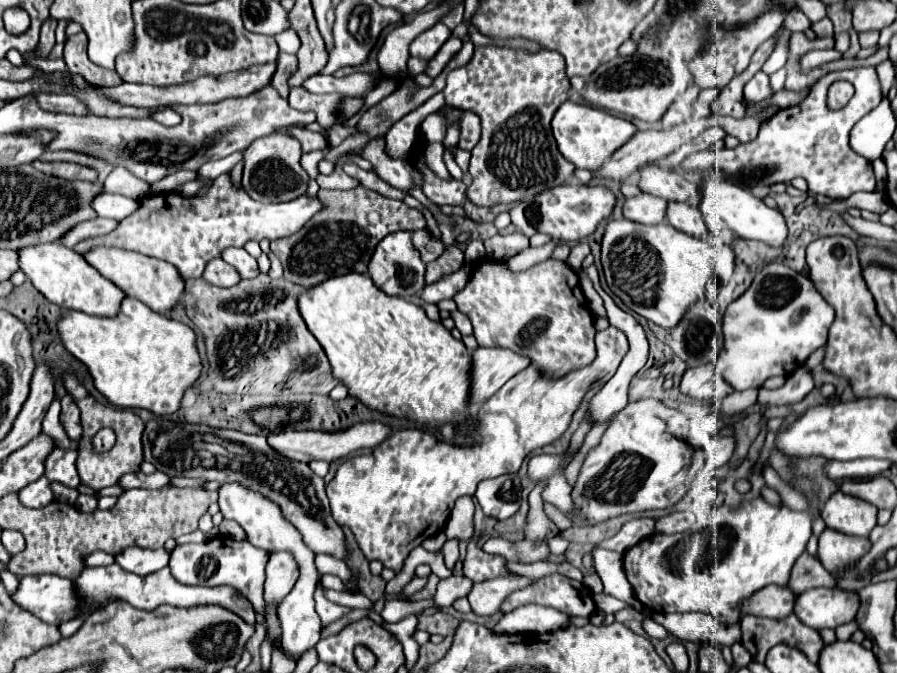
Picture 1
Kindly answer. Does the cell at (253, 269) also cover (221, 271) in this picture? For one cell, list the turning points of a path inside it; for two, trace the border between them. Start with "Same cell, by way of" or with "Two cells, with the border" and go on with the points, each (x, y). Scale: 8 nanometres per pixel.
Two cells, with the border (221, 257), (225, 262), (227, 262), (227, 264), (230, 264), (233, 268), (235, 268), (235, 270), (237, 270), (242, 279)

